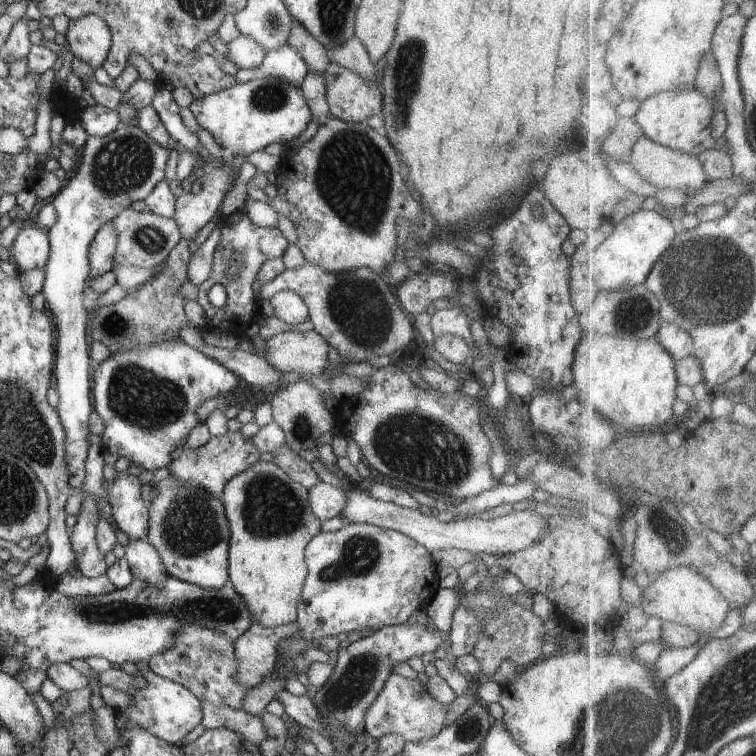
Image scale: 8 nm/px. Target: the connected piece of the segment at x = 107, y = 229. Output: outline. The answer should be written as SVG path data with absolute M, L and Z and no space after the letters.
M112 221L106 222L95 234L89 248L89 278L102 276L105 272L110 271L115 262L114 255L117 251L117 242L119 234Z

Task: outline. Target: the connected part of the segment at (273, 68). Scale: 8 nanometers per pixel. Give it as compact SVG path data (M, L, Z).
M288 42L280 46L278 50L270 50L259 66L259 75L276 76L292 82L292 86L302 86L302 82L308 74L308 66L300 56L300 50L296 52Z

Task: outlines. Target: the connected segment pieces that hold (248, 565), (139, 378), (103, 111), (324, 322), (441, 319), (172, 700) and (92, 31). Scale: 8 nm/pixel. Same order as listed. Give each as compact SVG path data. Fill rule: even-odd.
M256 461L250 468L244 472L234 475L225 486L220 500L225 506L225 515L228 519L230 527L229 549L228 549L228 576L232 588L243 598L246 603L247 610L251 615L252 624L256 623L266 628L274 628L282 625L294 623L297 619L297 606L300 602L300 593L302 592L306 577L307 564L305 561L305 548L314 535L317 535L320 530L320 521L313 515L310 503L307 501L307 489L301 484L294 482L276 463L272 461Z
M182 341L122 351L96 369L92 398L93 410L105 424L102 451L126 458L150 472L171 463L172 452L200 422L195 410L201 404L210 398L234 394L243 385L235 372Z
M92 104L81 111L78 123L88 132L89 136L103 137L114 132L121 122L118 112Z
M306 261L301 268L284 270L272 282L262 286L261 305L266 307L268 299L280 291L292 291L302 297L309 308L313 329L346 358L346 364L367 362L372 356L399 356L414 338L412 319L401 308L394 289L366 266L334 274Z
M448 308L432 311L431 330L435 338L453 335L464 338L464 341L474 347L475 341L470 329L471 321L462 308Z
M138 670L135 674L143 678L146 686L130 692L131 703L126 708L117 711L116 731L133 729L136 726L147 730L152 736L164 742L174 746L182 746L182 740L186 734L198 726L203 719L202 702L181 684L154 674L151 670Z
M86 14L78 20L72 20L64 36L75 58L94 69L104 64L112 44L112 34L104 18Z

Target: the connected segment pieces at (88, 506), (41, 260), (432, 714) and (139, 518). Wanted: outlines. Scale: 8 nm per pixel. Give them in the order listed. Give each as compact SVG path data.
M96 496L84 498L78 513L77 523L69 531L69 541L76 555L75 564L82 577L95 579L107 574L106 561L100 552L95 532L100 513Z
M27 222L11 246L11 262L18 271L43 270L46 266L50 252L49 236L37 224Z
M393 673L388 676L388 681L374 703L366 709L364 732L372 740L394 733L401 734L406 741L425 741L438 735L445 727L449 707L438 702L428 691L426 684L422 684L418 678L411 680Z
M124 471L117 472L116 481L109 482L108 496L104 501L111 504L111 516L119 529L132 540L147 538L149 504L140 495L141 486L138 478Z

